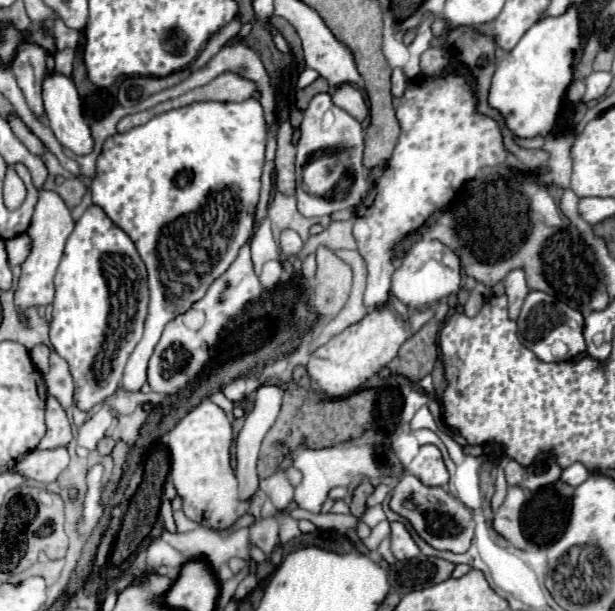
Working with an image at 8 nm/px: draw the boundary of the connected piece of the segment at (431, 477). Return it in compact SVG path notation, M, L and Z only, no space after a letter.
M432 444L420 448L416 458L406 466L406 472L416 476L426 486L444 486L448 482L448 472L442 462L440 450Z

